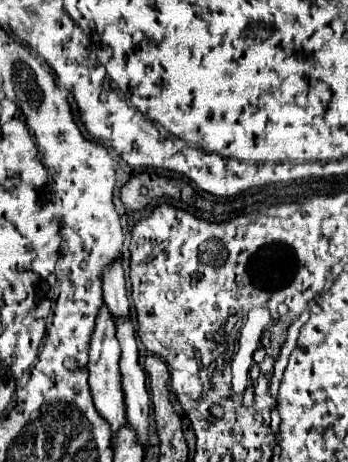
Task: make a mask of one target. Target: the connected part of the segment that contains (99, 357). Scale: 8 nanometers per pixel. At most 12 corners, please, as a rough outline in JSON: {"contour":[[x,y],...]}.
{"contour":[[101,305],[89,347],[89,387],[111,431],[121,429],[125,403],[119,343]]}

